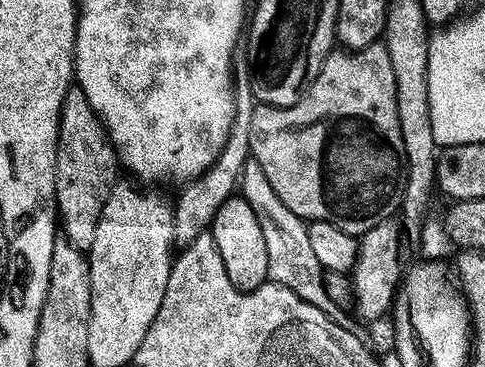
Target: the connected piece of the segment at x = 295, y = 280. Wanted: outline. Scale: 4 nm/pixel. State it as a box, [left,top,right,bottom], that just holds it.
[239,159,373,345]

